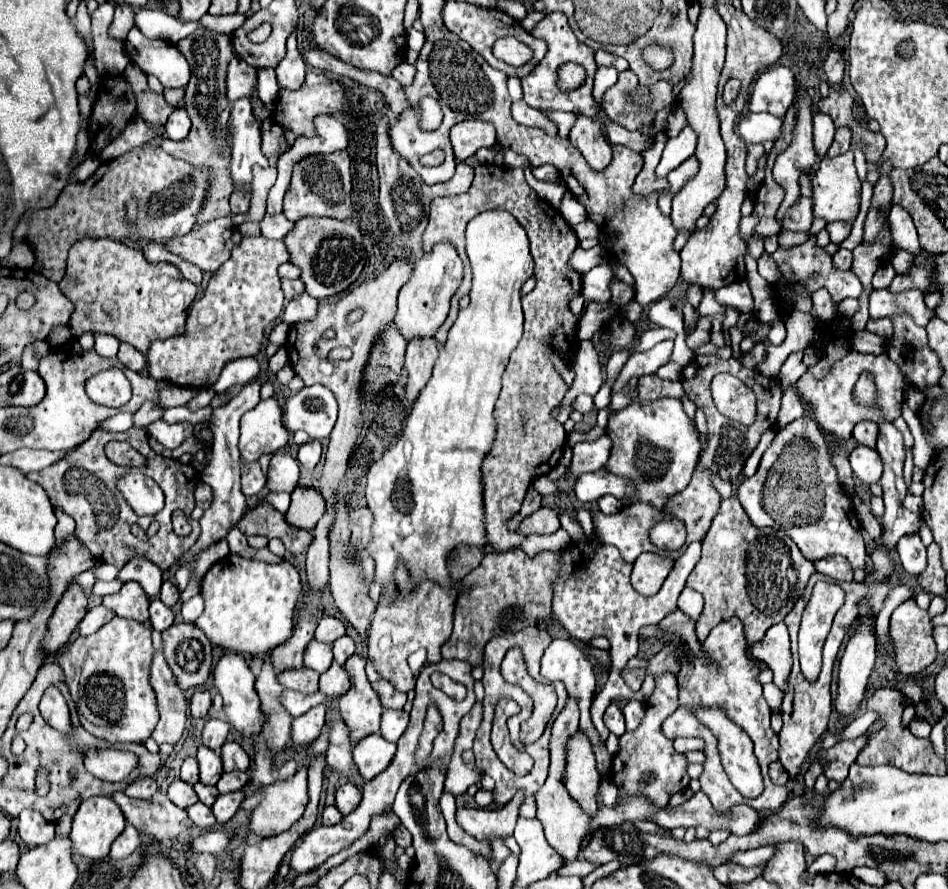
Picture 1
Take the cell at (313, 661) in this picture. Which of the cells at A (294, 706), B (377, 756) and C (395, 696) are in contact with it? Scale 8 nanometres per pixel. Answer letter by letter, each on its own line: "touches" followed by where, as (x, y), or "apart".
A: apart
B: apart
C: apart

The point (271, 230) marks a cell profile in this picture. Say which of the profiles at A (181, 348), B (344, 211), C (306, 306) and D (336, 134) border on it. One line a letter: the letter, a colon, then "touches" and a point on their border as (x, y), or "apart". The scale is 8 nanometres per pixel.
A: touches (270, 238)
B: touches (287, 217)
C: apart
D: touches (274, 213)

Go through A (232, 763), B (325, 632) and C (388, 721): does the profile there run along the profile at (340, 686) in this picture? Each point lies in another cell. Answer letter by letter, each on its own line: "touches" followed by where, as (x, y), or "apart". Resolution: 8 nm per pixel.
A: apart
B: apart
C: apart

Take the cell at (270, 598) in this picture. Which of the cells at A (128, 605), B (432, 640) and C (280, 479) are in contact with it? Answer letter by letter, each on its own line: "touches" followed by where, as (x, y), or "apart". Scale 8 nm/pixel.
A: apart
B: apart
C: apart

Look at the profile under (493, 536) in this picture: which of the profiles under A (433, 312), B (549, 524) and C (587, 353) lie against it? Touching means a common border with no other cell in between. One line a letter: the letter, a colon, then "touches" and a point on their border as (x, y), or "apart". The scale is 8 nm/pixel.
A: touches (459, 283)
B: touches (537, 533)
C: touches (572, 350)

